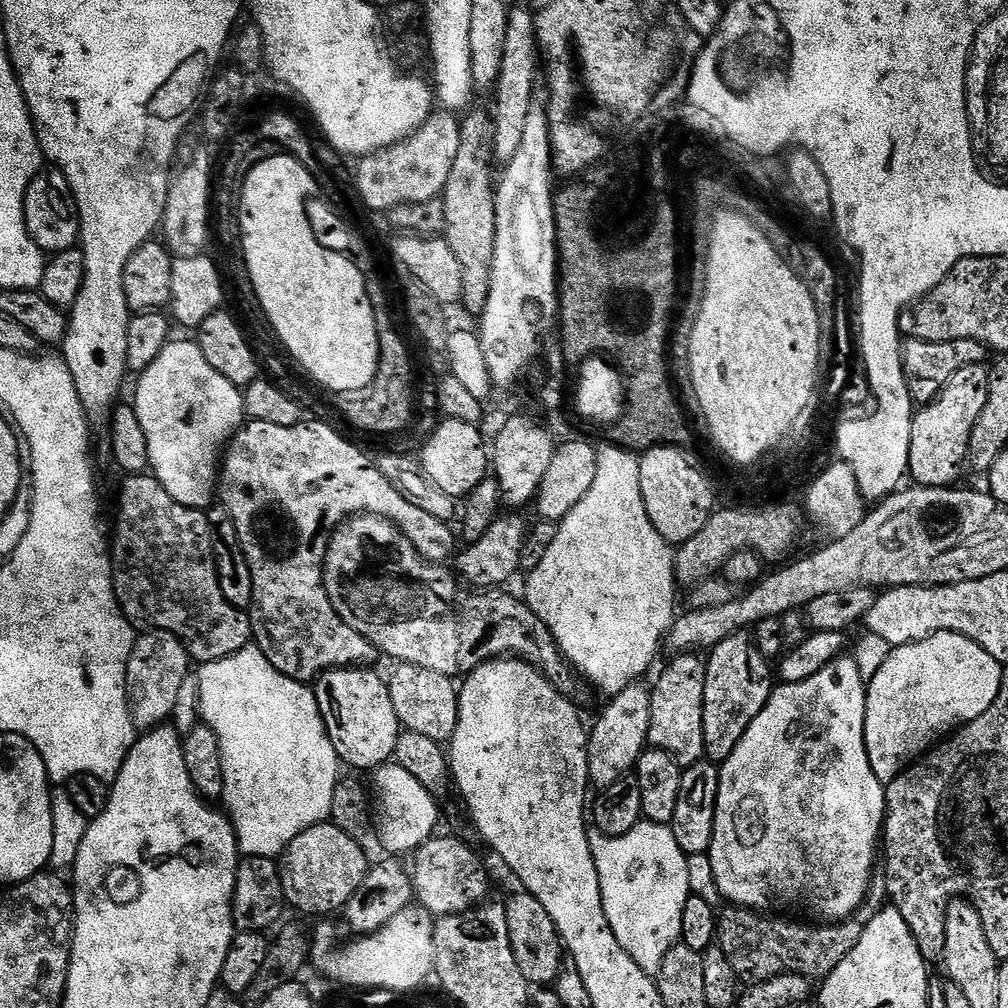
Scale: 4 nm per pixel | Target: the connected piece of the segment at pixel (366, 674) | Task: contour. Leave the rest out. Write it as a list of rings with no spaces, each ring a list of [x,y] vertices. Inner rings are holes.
[[[337,666],[321,671],[316,682],[314,691],[318,710],[324,719],[330,742],[341,761],[345,765],[353,764],[356,768],[368,768],[368,770],[375,770],[389,761],[395,750],[398,721],[394,706],[390,702],[385,677],[371,672],[368,666]]]

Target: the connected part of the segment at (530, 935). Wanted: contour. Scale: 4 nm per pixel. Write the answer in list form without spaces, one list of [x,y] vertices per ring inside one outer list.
[[[507,875],[504,876],[500,877],[498,882],[512,895],[508,904],[503,905],[503,909],[506,914],[508,937],[512,943],[520,973],[529,985],[551,985],[559,976],[562,963],[562,944],[556,935],[556,928],[552,924],[551,918],[546,914],[542,902],[538,902],[538,898],[534,898],[524,890],[523,882],[515,878],[509,878]]]

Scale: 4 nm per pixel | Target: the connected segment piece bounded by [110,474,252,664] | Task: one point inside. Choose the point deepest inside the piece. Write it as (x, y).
(163, 569)

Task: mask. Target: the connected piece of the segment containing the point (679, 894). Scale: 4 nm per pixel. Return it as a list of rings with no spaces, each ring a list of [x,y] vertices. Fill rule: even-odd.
[[[641,819],[621,836],[610,836],[599,830],[588,837],[596,863],[602,906],[614,938],[634,958],[643,972],[655,974],[662,958],[681,939],[684,907],[690,899],[688,856],[680,849],[671,827]]]

